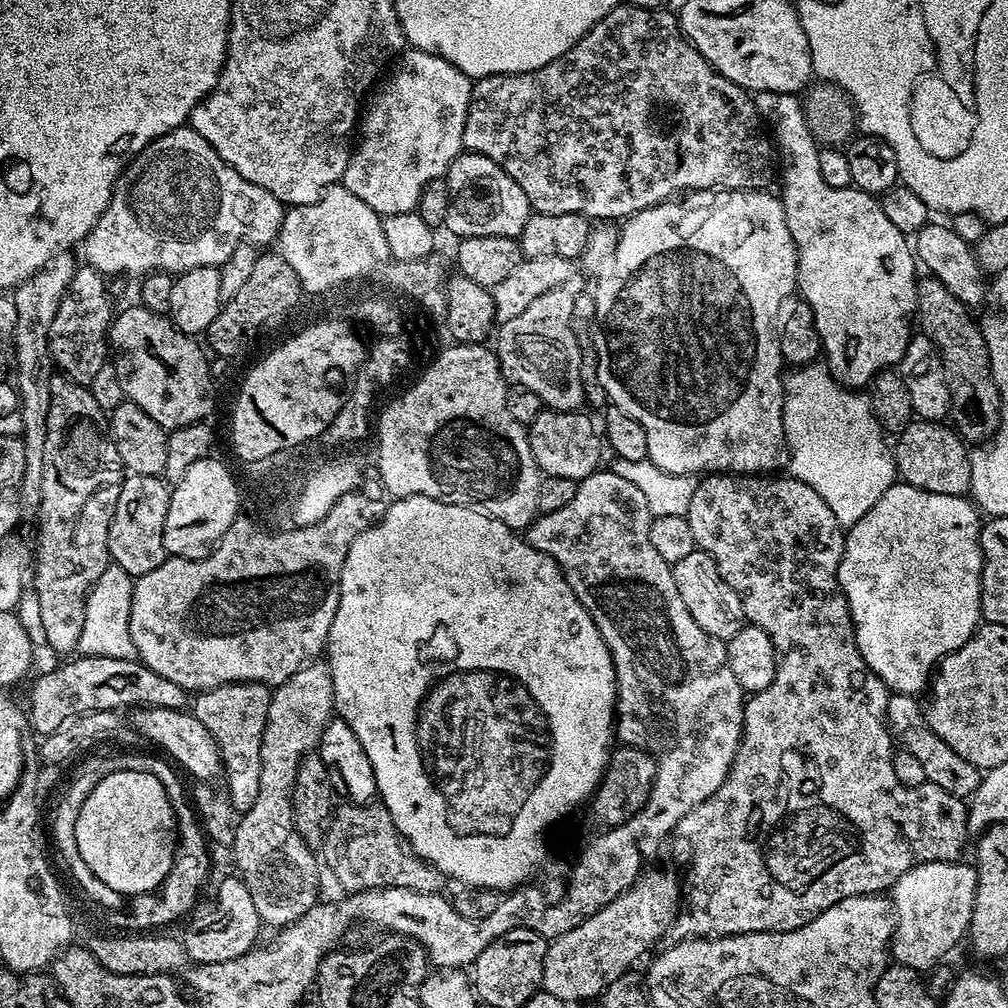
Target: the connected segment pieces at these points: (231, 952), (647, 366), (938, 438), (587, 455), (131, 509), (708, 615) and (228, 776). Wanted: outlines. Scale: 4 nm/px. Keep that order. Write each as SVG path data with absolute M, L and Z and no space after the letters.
M239 875L228 876L211 890L212 893L209 891L197 903L182 935L184 953L188 955L189 961L196 964L230 962L257 947L259 940L256 939L262 931L258 910L254 910L254 901L250 899L250 890L246 890Z
M697 190L681 195L679 198L665 200L663 204L655 204L644 208L640 212L627 217L623 221L624 229L619 229L616 238L616 249L612 254L608 273L597 282L594 287L596 297L596 318L594 321L594 343L596 346L596 365L598 366L598 378L600 388L610 399L619 411L630 414L630 418L638 418L642 422L642 430L646 430L646 446L648 447L648 459L654 466L662 471L669 472L675 476L687 476L689 478L699 477L701 474L772 474L789 463L788 441L784 439L784 386L782 383L782 357L780 355L780 342L778 339L778 308L786 297L797 291L796 282L796 247L794 238L790 234L790 226L786 226L786 214L784 205L780 202L779 195L768 193L768 190Z
M916 418L899 432L895 440L894 468L903 483L930 494L951 496L964 496L967 488L969 491L973 487L974 460L969 445L955 427L944 422Z
M541 410L538 418L527 425L526 431L530 442L530 454L534 454L534 462L544 476L554 478L570 478L582 481L592 476L601 467L599 462L599 440L601 433L592 425L587 411L553 412Z
M125 475L118 494L118 506L114 506L114 518L110 522L108 554L111 563L122 566L128 576L135 578L165 567L164 560L167 561L169 555L164 545L164 531L171 497L169 485L159 476Z
M691 552L687 558L682 558L682 562L672 565L674 574L674 586L678 586L678 594L682 594L682 602L686 602L686 610L690 610L690 618L706 630L716 640L727 642L742 630L746 623L742 602L738 598L736 591L722 578L714 558L709 552Z
M223 684L195 697L194 714L214 738L220 751L222 780L228 783L226 800L237 813L243 814L258 799L262 779L262 734L266 730L266 714L272 692L266 684Z

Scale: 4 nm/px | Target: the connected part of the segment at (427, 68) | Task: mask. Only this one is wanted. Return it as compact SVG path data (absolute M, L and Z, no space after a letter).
M409 47L395 61L394 67L383 80L371 93L363 109L358 124L358 139L352 156L348 159L342 181L343 187L348 188L350 194L358 194L358 198L362 198L366 206L379 212L381 217L417 211L424 187L432 180L441 179L454 158L460 155L464 148L464 127L474 83L473 77L458 70L458 66L454 66L449 60L413 47Z

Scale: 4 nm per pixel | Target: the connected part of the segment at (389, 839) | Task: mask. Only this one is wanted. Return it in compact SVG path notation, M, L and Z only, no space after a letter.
M344 802L338 808L326 821L322 864L327 871L328 868L332 871L333 878L345 888L345 893L367 892L369 888L409 888L415 892L435 893L441 891L440 873L406 847L383 803Z

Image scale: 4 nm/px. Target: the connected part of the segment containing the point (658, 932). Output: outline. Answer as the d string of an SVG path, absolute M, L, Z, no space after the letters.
M649 867L647 871L628 887L614 902L610 902L602 910L590 914L574 930L566 930L566 934L555 937L546 950L546 962L542 970L543 991L554 995L569 1004L588 998L595 999L604 988L614 982L623 972L633 967L632 963L643 954L647 948L655 949L660 939L669 935L672 923L676 921L677 912L682 908L682 880L664 868Z

